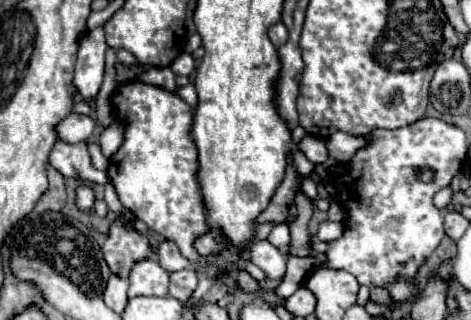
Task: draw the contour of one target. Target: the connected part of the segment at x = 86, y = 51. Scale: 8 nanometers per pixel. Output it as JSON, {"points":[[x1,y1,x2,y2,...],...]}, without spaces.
{"points":[[98,27,98,29,88,31,80,43,76,73,74,73,74,85,86,101,94,99,102,85,104,53,106,53,104,29]]}

